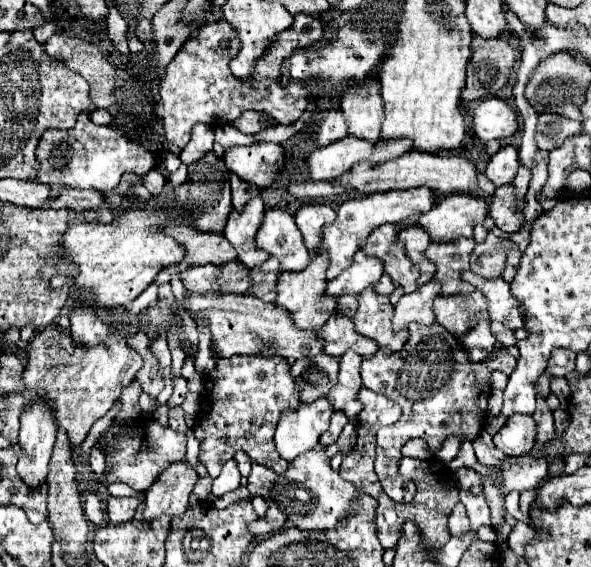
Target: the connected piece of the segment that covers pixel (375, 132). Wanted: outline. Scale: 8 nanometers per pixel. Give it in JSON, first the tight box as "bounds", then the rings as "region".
{"bounds":[341,78,383,140],"region":[[[365,78],[357,88],[343,94],[341,110],[349,120],[349,134],[365,140],[379,140],[383,120],[383,98],[379,78]]]}

